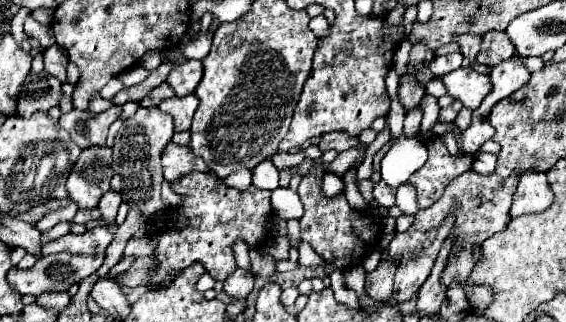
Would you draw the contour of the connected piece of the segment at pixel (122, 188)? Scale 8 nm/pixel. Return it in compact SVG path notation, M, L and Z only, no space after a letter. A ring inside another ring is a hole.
M138 106L136 114L122 124L112 146L114 150L112 190L118 190L128 206L136 206L146 222L158 220L166 210L166 206L160 200L160 188L164 182L160 154L166 148L166 144L172 140L172 134L174 134L174 124L170 114L164 114L160 108Z

